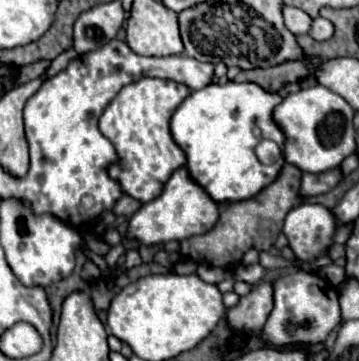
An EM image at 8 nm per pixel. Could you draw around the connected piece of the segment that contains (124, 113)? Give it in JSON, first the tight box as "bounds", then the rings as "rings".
{"bounds":[100,78,188,202],"rings":[[[140,78],[124,86],[100,116],[100,132],[114,144],[120,158],[110,172],[128,196],[150,202],[160,194],[172,172],[186,164],[182,148],[170,134],[170,118],[188,94],[188,86],[174,80]]]}

